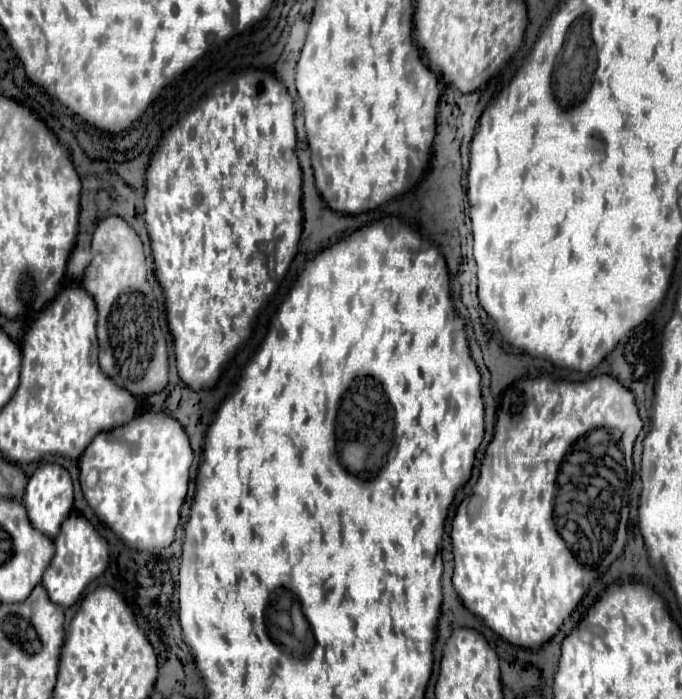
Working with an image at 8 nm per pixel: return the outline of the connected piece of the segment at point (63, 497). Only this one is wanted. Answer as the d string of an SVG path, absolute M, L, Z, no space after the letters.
M43 465L43 467L39 467L31 475L31 479L27 483L23 503L25 503L25 509L27 509L29 523L37 531L41 531L45 537L55 539L59 535L61 523L69 517L69 513L73 509L73 483L71 483L69 473L59 465Z

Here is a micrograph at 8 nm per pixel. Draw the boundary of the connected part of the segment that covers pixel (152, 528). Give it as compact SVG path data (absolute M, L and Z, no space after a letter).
M145 411L137 415L131 423L99 433L91 445L85 449L81 461L79 461L79 481L83 495L93 509L93 513L117 535L117 539L135 551L157 551L165 549L175 539L175 529L181 517L181 505L187 497L187 485L189 485L189 467L193 461L193 451L189 447L189 439L185 435L185 429L163 413Z

